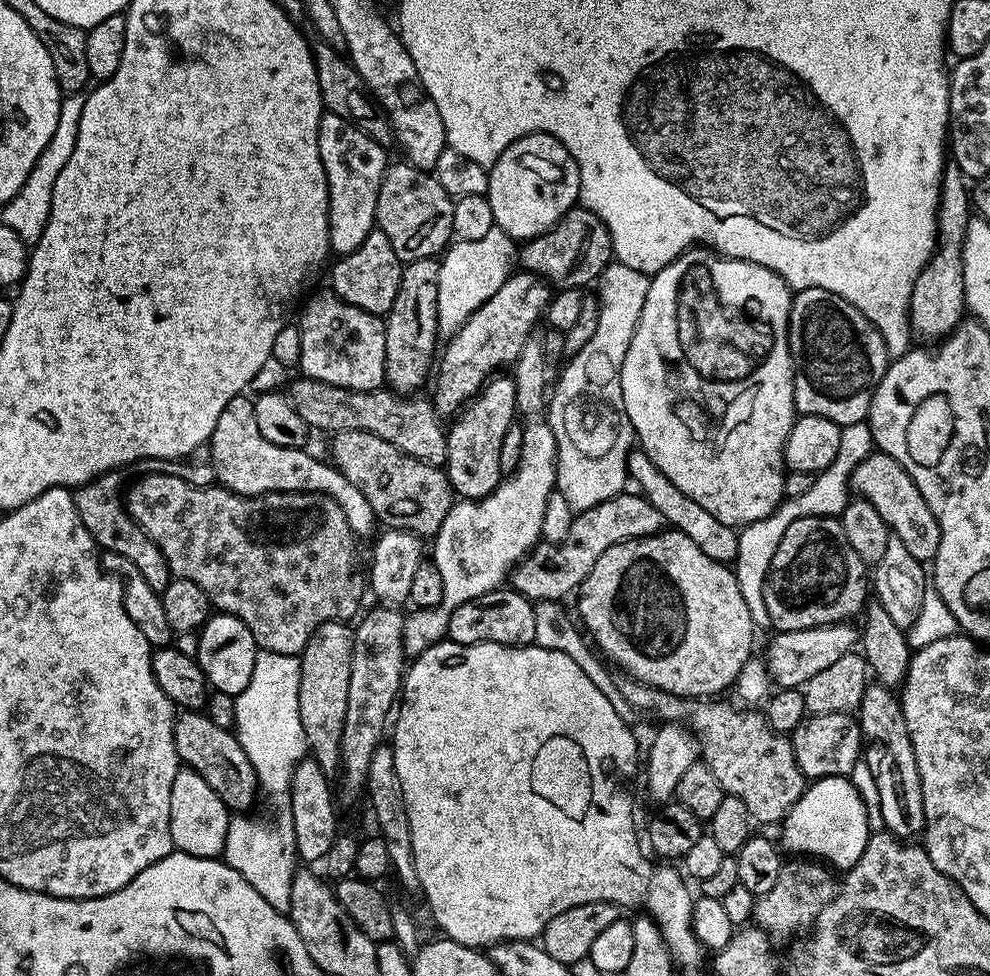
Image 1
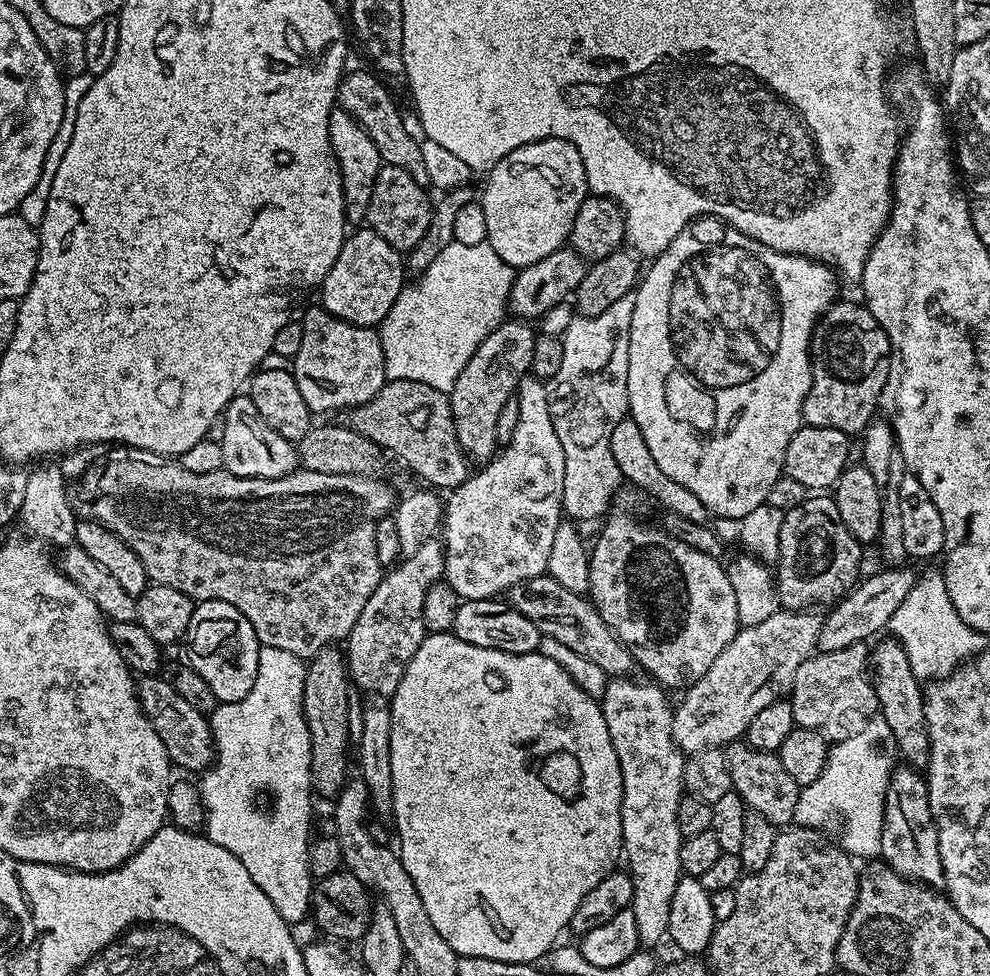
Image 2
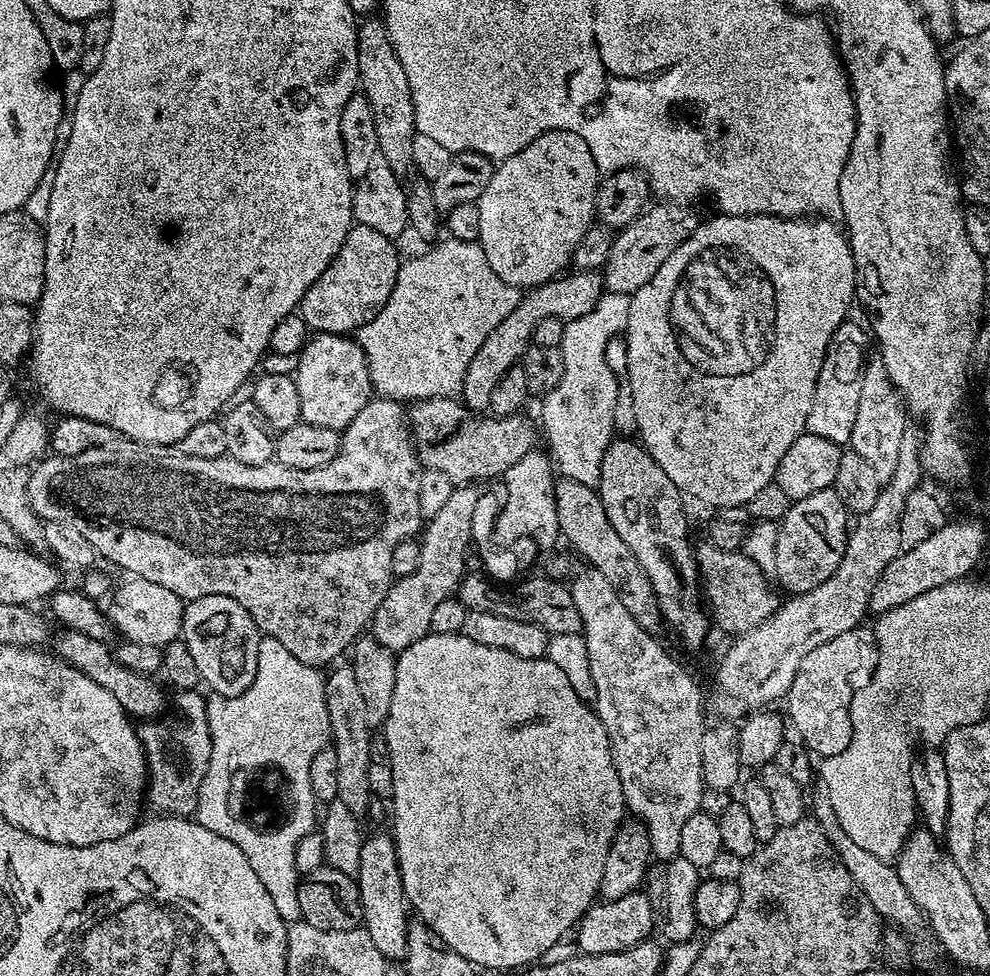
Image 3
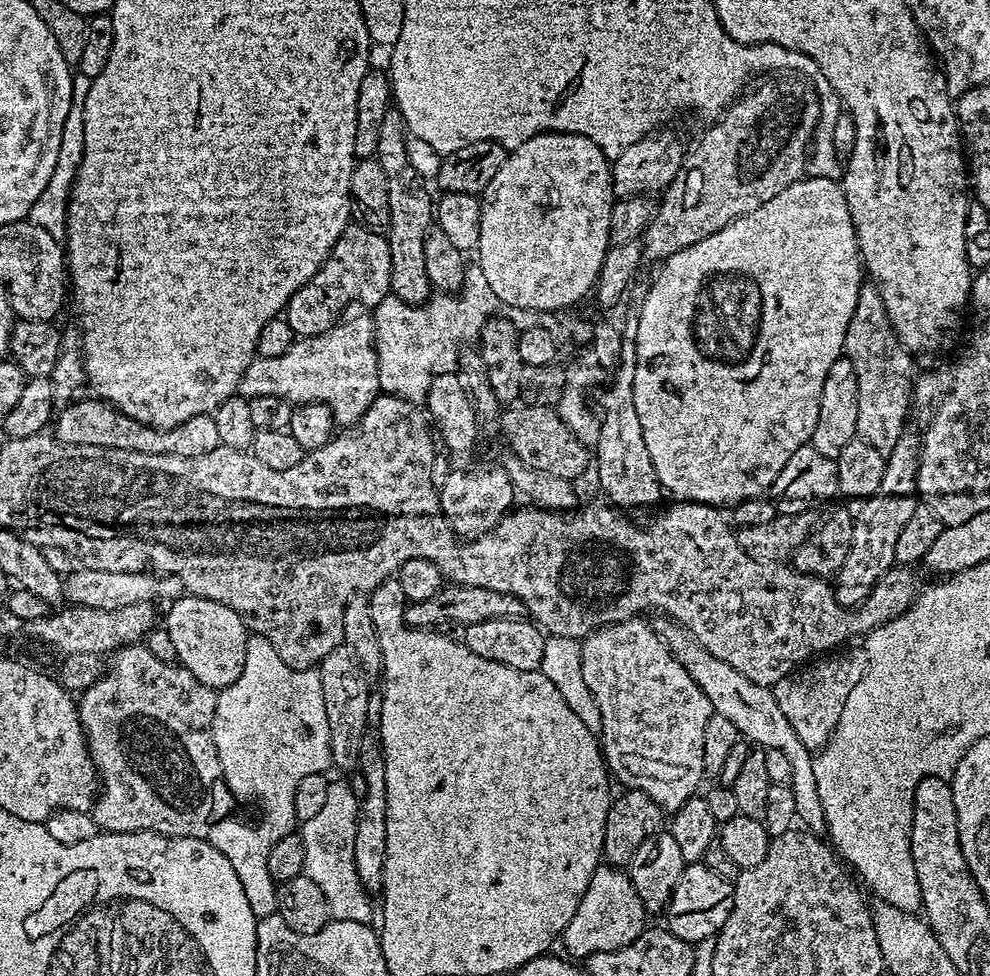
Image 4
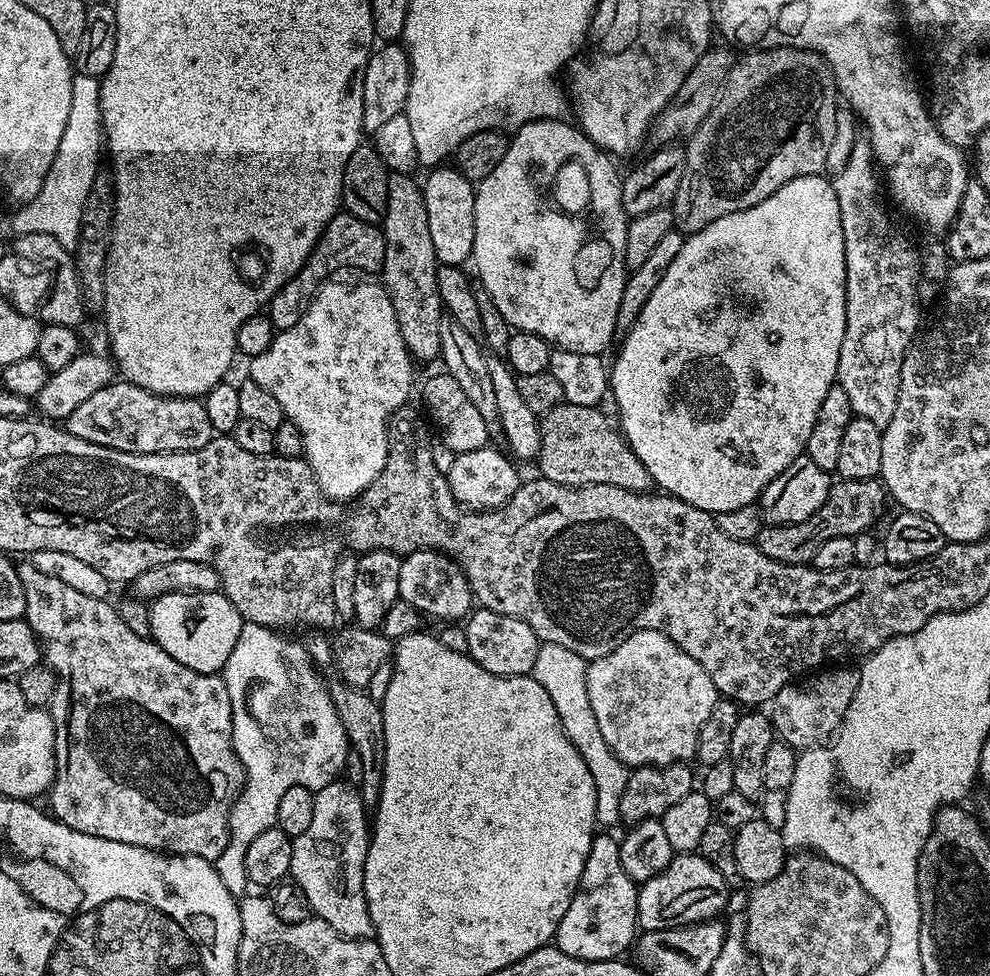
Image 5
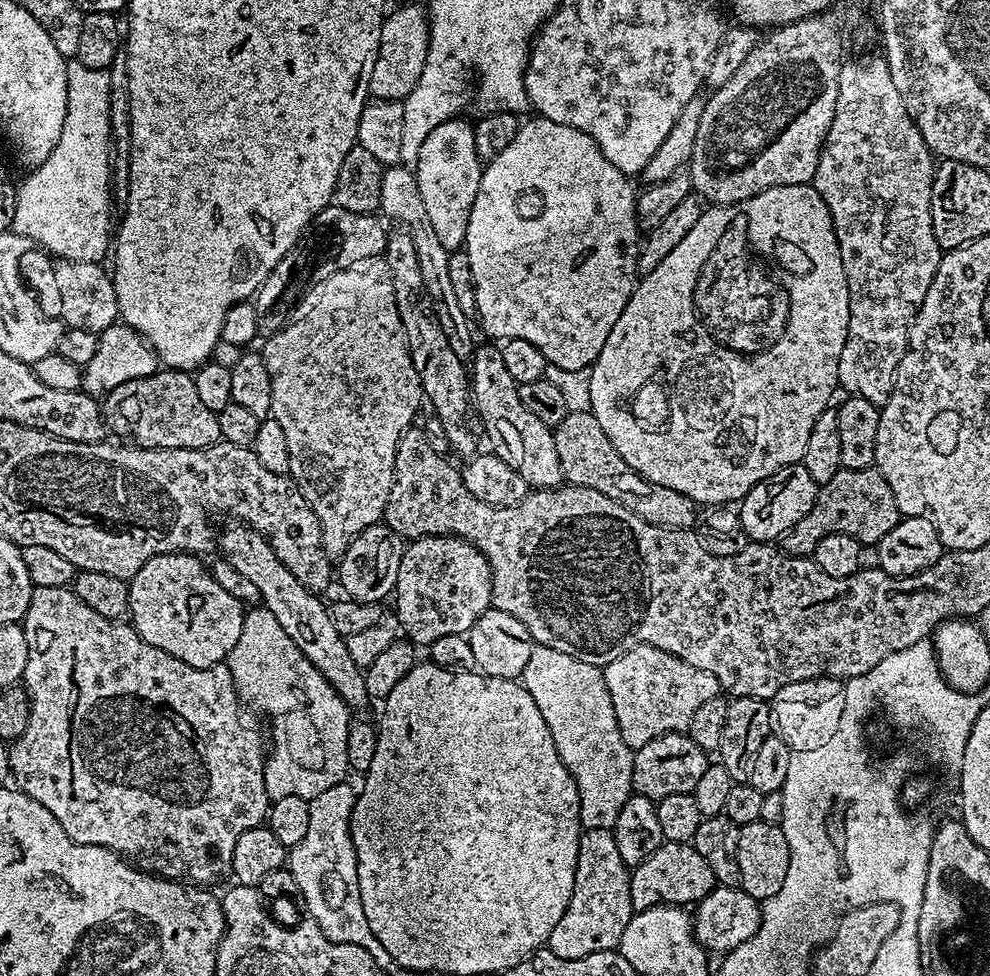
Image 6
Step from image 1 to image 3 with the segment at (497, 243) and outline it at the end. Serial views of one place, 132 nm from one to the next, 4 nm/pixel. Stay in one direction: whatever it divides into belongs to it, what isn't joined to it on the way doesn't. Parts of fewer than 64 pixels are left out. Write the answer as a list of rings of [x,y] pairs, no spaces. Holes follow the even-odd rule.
[[[446,238],[443,240],[445,241],[435,243],[432,246],[434,248],[430,249],[428,252],[410,260],[405,259],[401,263],[398,278],[395,279],[394,290],[391,291],[390,301],[386,302],[386,306],[382,308],[373,320],[368,322],[366,326],[360,328],[356,333],[356,339],[367,356],[367,366],[370,370],[373,391],[379,397],[401,402],[415,402],[417,400],[427,400],[432,397],[450,398],[457,395],[461,388],[461,382],[464,381],[466,368],[467,366],[470,366],[472,358],[474,358],[479,347],[482,346],[486,340],[486,336],[488,336],[488,334],[494,330],[495,326],[498,326],[498,324],[500,324],[500,322],[502,322],[502,320],[504,320],[504,318],[518,306],[518,302],[522,295],[521,289],[503,282],[502,278],[494,273],[494,270],[490,267],[490,262],[486,259],[485,251],[482,250],[477,241],[462,242],[461,240],[454,238]]]

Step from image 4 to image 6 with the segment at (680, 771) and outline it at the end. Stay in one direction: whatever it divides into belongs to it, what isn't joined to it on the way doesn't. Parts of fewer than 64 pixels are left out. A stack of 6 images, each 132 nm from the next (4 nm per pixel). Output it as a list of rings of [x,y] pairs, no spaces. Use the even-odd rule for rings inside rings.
[[[649,644],[629,647],[614,662],[603,665],[602,671],[610,702],[614,702],[618,730],[626,746],[634,750],[668,732],[684,732],[696,711],[722,692],[714,674],[706,674],[706,670],[698,670],[698,666],[690,666],[690,662],[682,662],[682,658]]]

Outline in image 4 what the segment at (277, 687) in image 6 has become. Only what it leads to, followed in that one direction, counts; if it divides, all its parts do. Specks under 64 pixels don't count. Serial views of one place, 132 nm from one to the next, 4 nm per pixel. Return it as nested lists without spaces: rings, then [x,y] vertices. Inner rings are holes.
[[[249,635],[242,674],[238,674],[230,686],[219,689],[212,733],[224,771],[224,781],[233,797],[237,801],[257,804],[264,813],[257,824],[247,824],[244,820],[233,818],[222,819],[212,827],[207,839],[219,852],[226,854],[230,866],[234,866],[234,874],[238,874],[238,882],[242,882],[242,890],[246,890],[246,900],[250,902],[256,917],[275,916],[278,885],[270,876],[270,850],[274,850],[274,842],[278,842],[278,838],[286,838],[286,834],[297,827],[294,792],[298,790],[298,782],[302,782],[306,774],[327,773],[333,767],[330,722],[326,720],[326,702],[322,696],[319,671],[286,666],[286,662],[278,658],[278,650],[266,637]]]

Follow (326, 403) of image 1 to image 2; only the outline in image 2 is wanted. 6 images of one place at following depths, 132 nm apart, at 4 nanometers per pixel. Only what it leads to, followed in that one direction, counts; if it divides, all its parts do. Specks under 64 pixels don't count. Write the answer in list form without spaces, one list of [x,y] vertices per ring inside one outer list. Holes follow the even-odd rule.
[[[388,380],[382,390],[370,398],[370,402],[347,409],[342,423],[344,427],[370,438],[377,448],[389,448],[410,471],[417,472],[425,480],[425,485],[433,489],[451,490],[468,480],[470,461],[456,437],[449,393],[439,392],[422,382]]]

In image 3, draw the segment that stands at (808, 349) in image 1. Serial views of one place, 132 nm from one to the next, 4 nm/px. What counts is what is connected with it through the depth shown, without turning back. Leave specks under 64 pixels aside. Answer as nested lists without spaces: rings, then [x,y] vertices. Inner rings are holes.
[[[852,323],[841,324],[840,329],[832,336],[830,346],[826,350],[826,358],[822,362],[822,370],[818,374],[812,409],[806,418],[807,432],[841,446],[851,445],[852,442],[854,422],[858,419],[858,401],[862,395],[864,365],[870,356],[869,333],[866,328],[864,333],[862,325]]]

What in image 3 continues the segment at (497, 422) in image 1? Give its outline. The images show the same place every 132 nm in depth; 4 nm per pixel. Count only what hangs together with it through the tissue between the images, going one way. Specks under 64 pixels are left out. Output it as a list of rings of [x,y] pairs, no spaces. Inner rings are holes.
[[[579,270],[569,271],[554,280],[539,284],[537,288],[527,289],[521,295],[518,306],[486,336],[486,340],[472,358],[470,366],[467,366],[465,378],[459,390],[464,407],[473,414],[480,414],[488,409],[490,394],[494,394],[498,382],[502,382],[507,372],[523,361],[524,352],[532,343],[534,326],[538,326],[538,322],[544,321],[545,318],[558,318],[565,322],[582,318],[584,314],[590,314],[598,306],[600,297],[605,291],[604,278],[599,271]]]

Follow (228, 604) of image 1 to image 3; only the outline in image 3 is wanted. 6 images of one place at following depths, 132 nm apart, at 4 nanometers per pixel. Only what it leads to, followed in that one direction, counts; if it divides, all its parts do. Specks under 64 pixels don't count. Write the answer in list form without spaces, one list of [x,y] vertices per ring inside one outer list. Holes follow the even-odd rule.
[[[373,398],[358,418],[346,426],[340,437],[340,449],[325,468],[318,470],[294,470],[275,462],[262,466],[246,466],[226,455],[222,458],[190,458],[177,455],[176,460],[127,460],[124,456],[112,452],[116,450],[89,450],[79,456],[60,456],[49,459],[43,466],[37,467],[27,477],[28,504],[41,520],[58,523],[78,531],[90,542],[97,557],[109,560],[120,568],[125,568],[133,577],[146,579],[155,585],[172,590],[182,601],[197,600],[207,596],[225,596],[234,598],[246,614],[260,629],[264,636],[274,638],[298,658],[298,662],[308,664],[311,668],[323,669],[324,664],[331,665],[340,655],[347,653],[361,635],[371,625],[372,615],[378,610],[382,598],[386,598],[394,579],[390,570],[390,558],[396,547],[404,540],[411,540],[421,531],[422,517],[419,510],[419,480],[422,473],[420,459],[416,457],[416,445],[408,423],[408,414],[401,401],[385,398]]]

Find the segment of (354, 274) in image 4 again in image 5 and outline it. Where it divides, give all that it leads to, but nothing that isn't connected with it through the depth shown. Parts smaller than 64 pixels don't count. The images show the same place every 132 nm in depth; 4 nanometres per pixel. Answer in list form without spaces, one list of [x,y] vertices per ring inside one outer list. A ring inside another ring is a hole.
[[[347,210],[337,211],[330,218],[330,222],[324,228],[324,233],[318,238],[314,250],[308,255],[308,261],[286,282],[284,288],[274,293],[266,305],[266,315],[272,319],[273,329],[283,330],[294,326],[298,318],[312,304],[312,297],[320,289],[320,285],[329,279],[339,268],[361,268],[361,273],[376,274],[381,271],[383,258],[386,254],[383,231],[377,225],[370,222],[362,222],[362,218],[352,215]]]

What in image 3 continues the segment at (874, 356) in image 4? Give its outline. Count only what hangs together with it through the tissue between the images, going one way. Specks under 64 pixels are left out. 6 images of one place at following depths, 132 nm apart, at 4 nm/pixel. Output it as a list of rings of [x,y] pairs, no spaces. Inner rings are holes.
[[[872,358],[864,365],[862,395],[858,401],[858,419],[854,422],[854,434],[850,445],[851,451],[862,454],[866,462],[878,474],[881,485],[894,478],[898,467],[898,450],[902,447],[902,438],[909,431],[910,413],[904,407],[904,399],[890,380],[890,374],[883,360]]]

